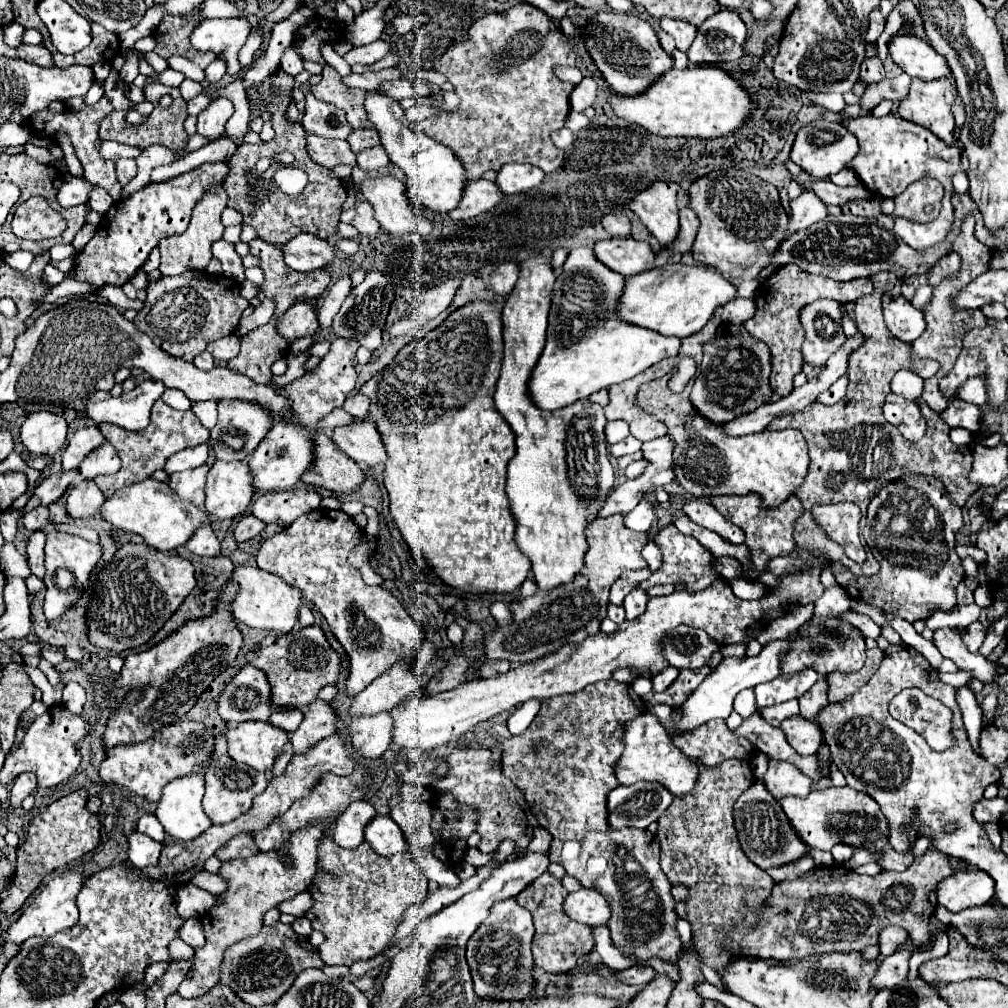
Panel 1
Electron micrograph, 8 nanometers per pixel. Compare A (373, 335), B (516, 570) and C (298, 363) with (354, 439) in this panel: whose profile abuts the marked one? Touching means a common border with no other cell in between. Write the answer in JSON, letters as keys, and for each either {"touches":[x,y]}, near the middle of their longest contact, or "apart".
{"A":"apart","B":{"touches":[381,439]},"C":"apart"}

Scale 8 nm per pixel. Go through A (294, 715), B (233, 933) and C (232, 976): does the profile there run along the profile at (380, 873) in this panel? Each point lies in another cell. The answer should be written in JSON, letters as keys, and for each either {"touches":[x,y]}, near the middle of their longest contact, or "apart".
{"A":"apart","B":{"touches":[317,849]},"C":{"touches":[321,956]}}

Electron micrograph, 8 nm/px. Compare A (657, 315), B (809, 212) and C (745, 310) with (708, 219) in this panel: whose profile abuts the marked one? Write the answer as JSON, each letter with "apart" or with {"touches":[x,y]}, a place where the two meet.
{"A":{"touches":[722,273]},"B":{"touches":[787,225]},"C":{"touches":[745,297]}}

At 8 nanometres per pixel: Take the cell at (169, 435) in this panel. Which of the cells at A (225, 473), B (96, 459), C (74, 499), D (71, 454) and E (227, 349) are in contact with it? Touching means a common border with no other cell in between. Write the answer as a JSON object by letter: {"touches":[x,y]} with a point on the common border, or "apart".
{"A":"apart","B":{"touches":[119,458]},"C":{"touches":[100,489]},"D":{"touches":[102,434]},"E":"apart"}

